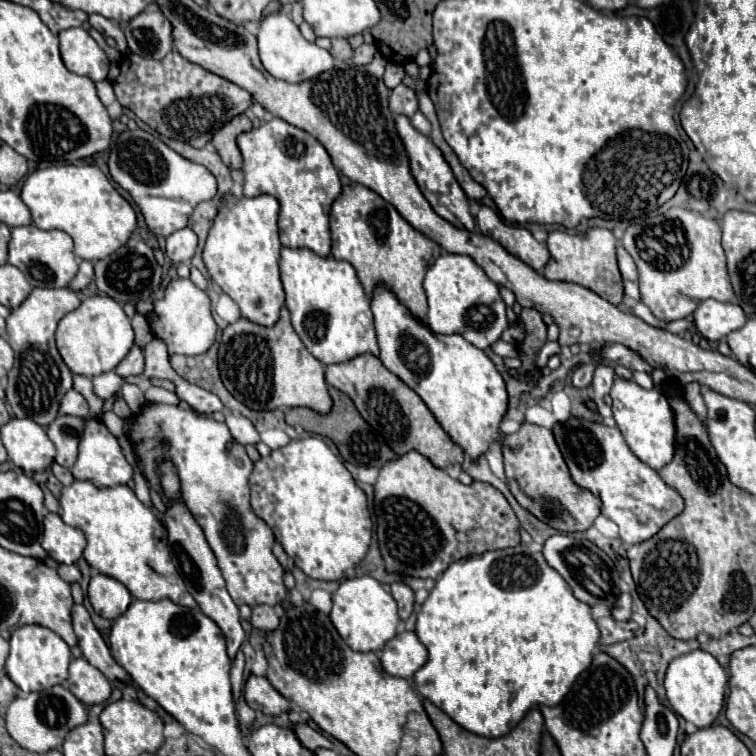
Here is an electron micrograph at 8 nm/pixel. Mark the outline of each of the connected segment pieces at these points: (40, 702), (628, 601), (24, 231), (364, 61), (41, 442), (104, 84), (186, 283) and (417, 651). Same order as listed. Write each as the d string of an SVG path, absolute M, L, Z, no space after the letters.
M62 685L50 687L46 691L28 693L28 697L18 697L10 703L6 713L6 729L10 737L26 751L34 753L46 753L50 749L58 749L64 743L66 733L88 721L86 707Z
M628 593L620 595L620 599L618 599L618 603L616 603L614 611L612 611L612 617L616 621L622 621L622 623L630 621L630 617L632 617L632 597Z
M36 225L14 227L10 237L8 263L18 267L32 287L66 287L78 271L80 259L74 255L72 237L64 231L42 231Z
M362 43L356 51L354 51L354 63L356 65L368 65L372 59L374 59L374 53L376 53L376 47L374 45L368 45L368 43Z
M12 419L2 427L2 443L8 457L24 473L42 473L50 469L56 457L54 443L46 431L32 419Z
M98 81L98 83L96 83L96 91L98 91L100 101L102 101L106 107L110 107L110 105L116 101L114 91L112 91L112 83L110 83L110 81Z
M172 279L164 291L162 299L154 301L154 311L146 317L150 329L168 345L168 353L180 355L202 355L206 353L218 333L218 327L210 313L210 297L196 287L190 279Z
M414 631L396 635L380 651L380 661L386 673L410 679L428 659L428 649L420 643Z

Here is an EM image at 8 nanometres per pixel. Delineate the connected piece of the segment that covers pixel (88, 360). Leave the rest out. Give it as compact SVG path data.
M108 295L86 297L78 309L68 313L56 331L56 347L68 365L68 369L76 375L96 377L116 369L116 365L128 355L134 345L134 331L130 319L122 311L122 307Z

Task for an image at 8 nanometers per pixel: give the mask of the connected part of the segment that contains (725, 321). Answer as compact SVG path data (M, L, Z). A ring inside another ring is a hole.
M706 299L694 311L696 329L708 341L720 341L728 333L740 329L746 323L746 313L736 303L722 303L716 299Z

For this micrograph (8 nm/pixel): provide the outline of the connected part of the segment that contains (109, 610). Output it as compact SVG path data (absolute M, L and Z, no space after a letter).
M94 575L88 587L88 599L94 611L104 619L118 619L130 605L130 591L108 575Z

